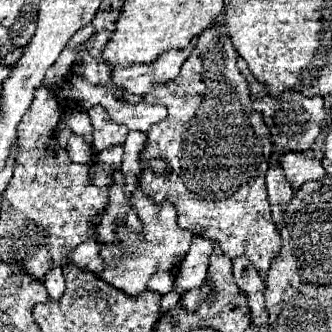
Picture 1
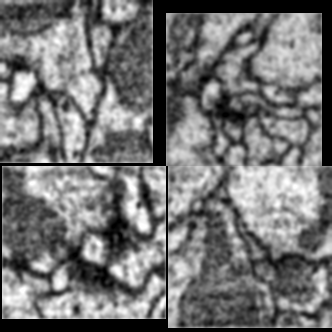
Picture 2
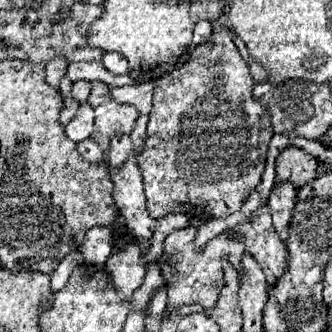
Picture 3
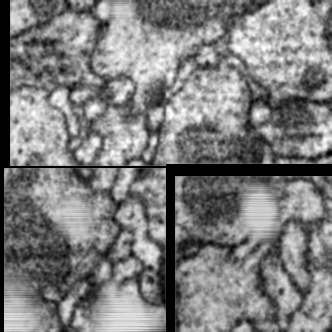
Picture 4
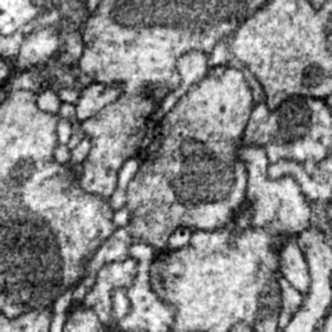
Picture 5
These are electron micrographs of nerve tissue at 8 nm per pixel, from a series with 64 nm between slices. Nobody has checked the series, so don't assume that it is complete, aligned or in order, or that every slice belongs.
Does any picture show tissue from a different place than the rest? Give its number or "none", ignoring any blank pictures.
none

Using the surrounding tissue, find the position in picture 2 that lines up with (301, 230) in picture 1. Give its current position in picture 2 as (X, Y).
(121, 60)

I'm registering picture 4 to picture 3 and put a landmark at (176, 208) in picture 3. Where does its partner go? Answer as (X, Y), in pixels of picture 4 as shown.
(184, 238)

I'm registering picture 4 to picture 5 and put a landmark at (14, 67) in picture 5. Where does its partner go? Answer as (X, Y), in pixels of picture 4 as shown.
(20, 67)

